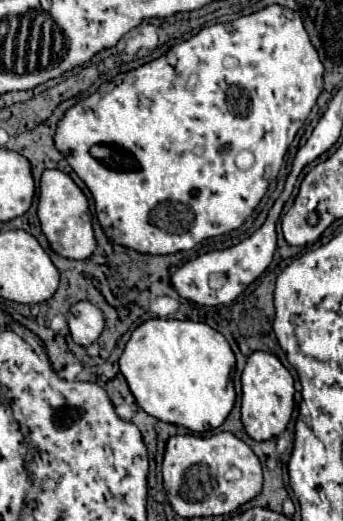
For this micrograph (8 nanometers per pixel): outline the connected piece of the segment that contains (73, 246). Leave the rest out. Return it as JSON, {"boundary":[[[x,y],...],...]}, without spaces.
{"boundary":[[[61,170],[43,172],[37,216],[39,216],[41,228],[51,244],[51,248],[57,254],[61,254],[65,258],[73,258],[73,260],[85,260],[95,252],[97,240],[93,234],[93,222],[91,222],[87,196],[65,172],[61,172]]]}

